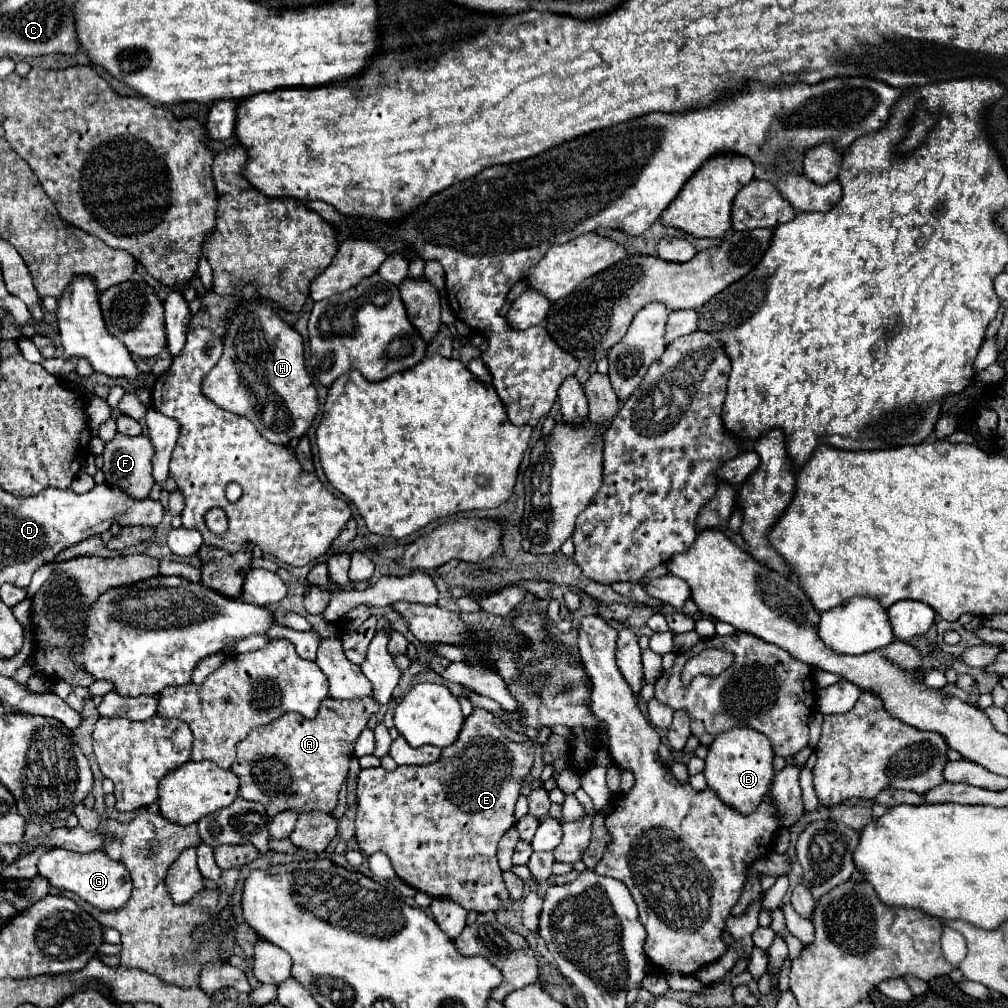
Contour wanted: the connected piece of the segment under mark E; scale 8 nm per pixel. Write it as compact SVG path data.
M475 709L465 719L457 743L443 749L443 755L435 767L401 765L395 771L385 771L383 767L361 769L357 781L355 821L355 837L361 853L385 853L401 881L413 889L425 891L431 897L449 897L463 909L475 913L497 911L499 903L509 899L501 869L497 865L497 843L501 835L513 827L515 803L533 765L533 751L535 747L527 737L511 731L489 711Z

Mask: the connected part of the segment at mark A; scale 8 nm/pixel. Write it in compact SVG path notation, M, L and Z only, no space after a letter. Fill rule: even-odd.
M373 697L355 701L325 699L315 719L305 719L297 713L285 713L273 723L253 729L245 741L237 745L237 759L233 763L235 775L241 779L239 795L247 801L257 801L265 807L269 817L281 811L333 811L341 783L347 777L353 745L359 733L379 705ZM297 779L307 781L297 785Z

